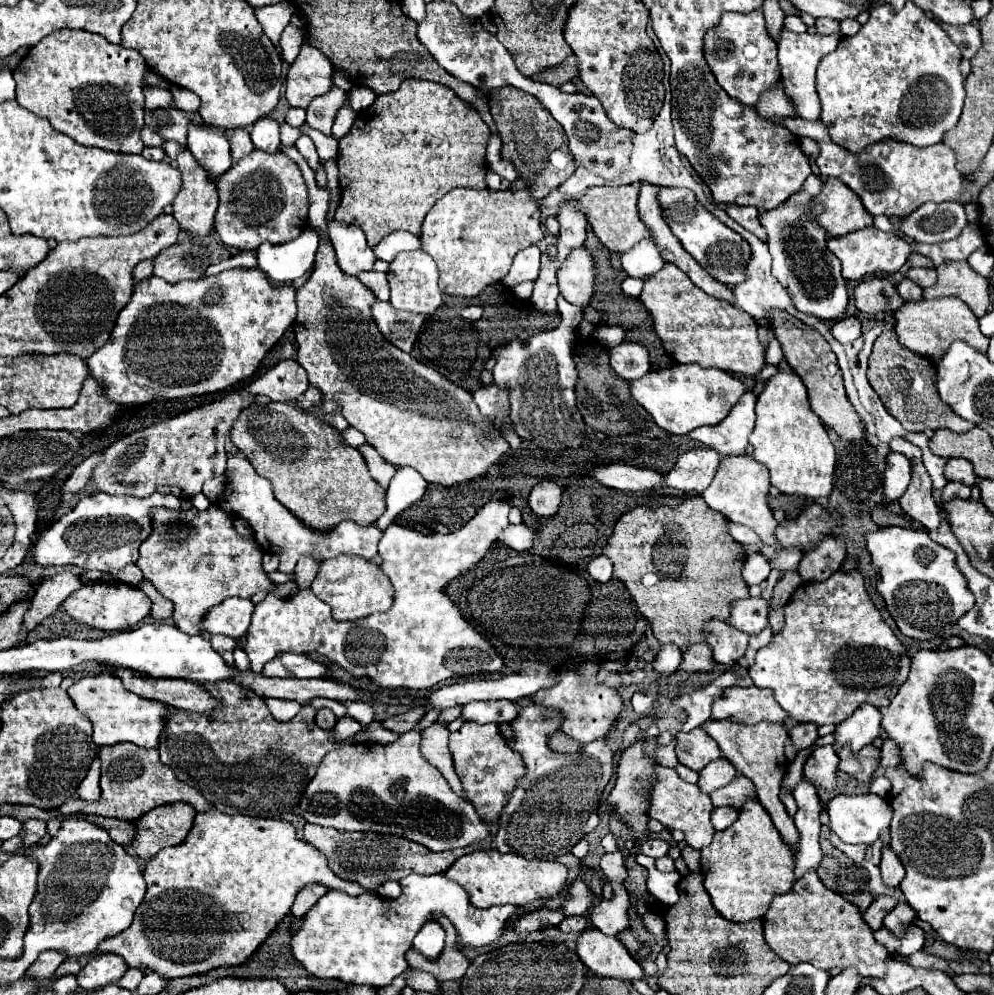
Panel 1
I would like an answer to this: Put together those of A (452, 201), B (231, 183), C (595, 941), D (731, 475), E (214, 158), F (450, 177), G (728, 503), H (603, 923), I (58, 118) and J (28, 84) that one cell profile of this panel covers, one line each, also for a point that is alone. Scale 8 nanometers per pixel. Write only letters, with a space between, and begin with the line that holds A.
A
B
C
D G
E
F
H
I J

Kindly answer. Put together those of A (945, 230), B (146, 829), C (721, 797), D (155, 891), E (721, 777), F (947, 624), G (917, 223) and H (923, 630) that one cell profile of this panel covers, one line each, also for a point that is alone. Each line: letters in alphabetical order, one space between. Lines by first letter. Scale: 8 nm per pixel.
A G
B
C
D
E
F H

